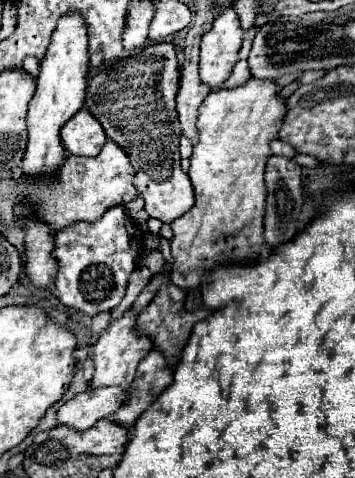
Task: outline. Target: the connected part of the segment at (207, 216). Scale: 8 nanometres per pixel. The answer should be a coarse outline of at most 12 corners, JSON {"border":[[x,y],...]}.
{"border":[[273,81],[199,107],[195,205],[171,223],[185,311],[203,271],[257,259]]}

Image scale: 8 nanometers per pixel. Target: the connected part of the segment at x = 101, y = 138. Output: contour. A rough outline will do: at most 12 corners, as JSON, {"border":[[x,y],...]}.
{"border":[[83,107],[63,125],[73,155],[95,157],[107,141],[101,123]]}

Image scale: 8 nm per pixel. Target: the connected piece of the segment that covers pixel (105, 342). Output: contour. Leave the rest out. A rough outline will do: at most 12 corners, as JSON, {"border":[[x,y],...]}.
{"border":[[135,315],[111,323],[93,347],[91,389],[131,387],[153,349]]}

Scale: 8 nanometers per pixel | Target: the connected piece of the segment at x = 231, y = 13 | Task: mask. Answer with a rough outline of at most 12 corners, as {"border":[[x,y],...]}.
{"border":[[221,9],[201,37],[201,79],[217,89],[237,63],[243,29]]}

